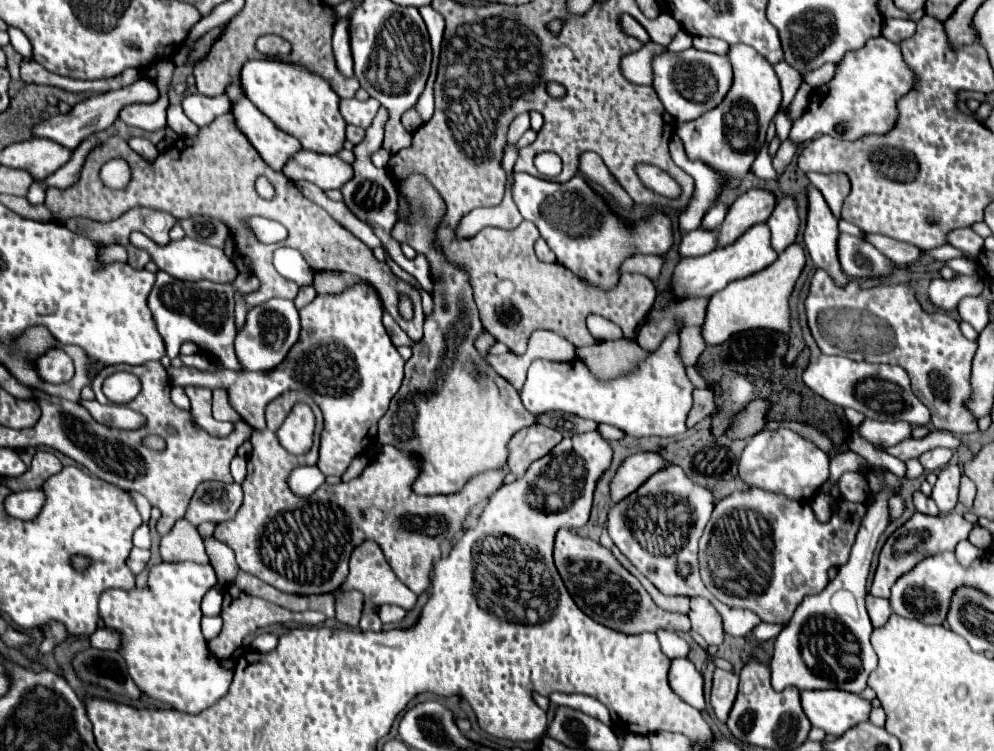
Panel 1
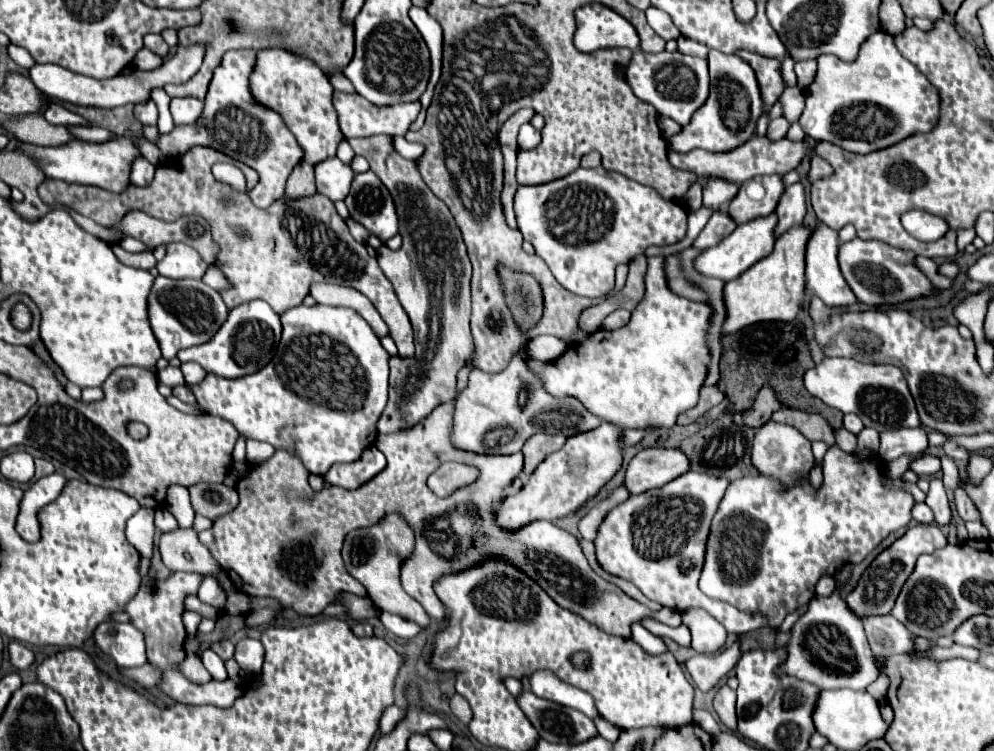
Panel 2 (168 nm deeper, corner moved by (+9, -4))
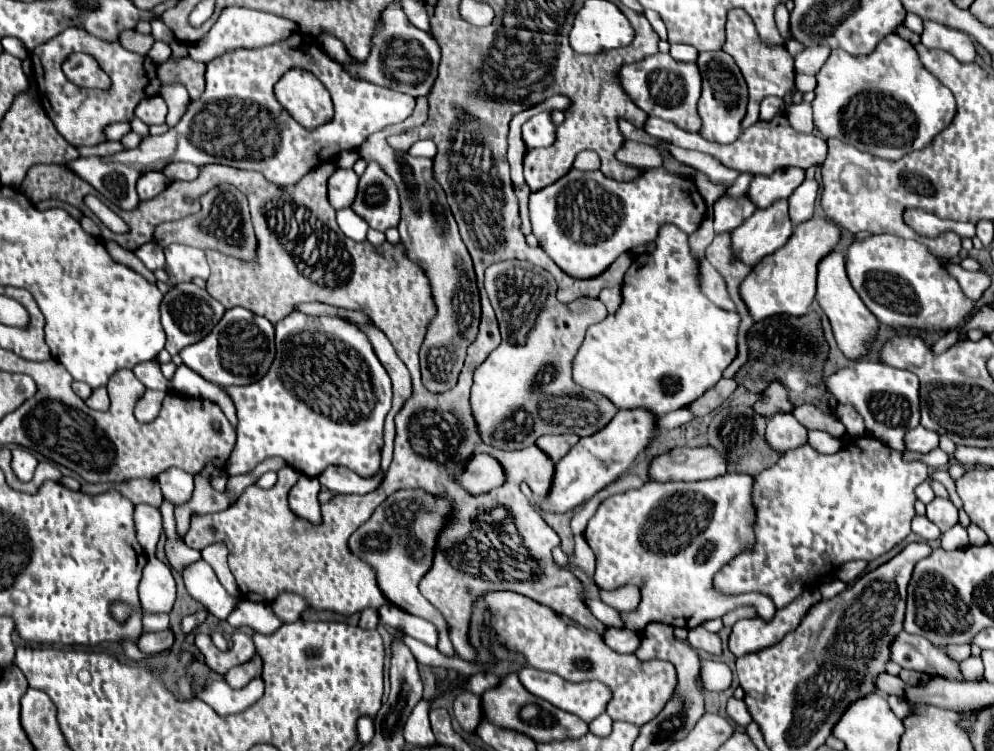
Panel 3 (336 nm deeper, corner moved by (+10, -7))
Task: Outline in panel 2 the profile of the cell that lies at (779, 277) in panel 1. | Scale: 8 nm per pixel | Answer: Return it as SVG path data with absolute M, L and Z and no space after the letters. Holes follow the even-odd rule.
M794 226L784 232L772 250L770 256L760 260L754 268L748 268L740 278L724 284L724 306L726 306L726 320L722 324L724 334L738 332L756 322L792 322L800 312L804 300L804 248L810 238L812 228Z

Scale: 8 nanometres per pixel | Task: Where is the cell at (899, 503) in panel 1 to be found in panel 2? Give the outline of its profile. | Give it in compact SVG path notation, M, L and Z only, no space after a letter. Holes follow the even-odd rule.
M838 446L828 448L824 456L824 482L820 490L814 490L808 480L798 482L792 490L782 490L776 480L768 480L764 476L734 480L710 524L700 590L710 598L736 606L742 612L762 614L770 628L778 628L790 612L814 598L814 586L822 576L832 576L848 562L862 562L890 532L910 522L914 498L902 490L886 490L882 482L884 470L878 458L858 462Z

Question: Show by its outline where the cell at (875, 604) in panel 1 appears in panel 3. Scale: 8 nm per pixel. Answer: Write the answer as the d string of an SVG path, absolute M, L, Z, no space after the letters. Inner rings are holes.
M905 631L899 633L891 645L891 661L899 663L903 669L913 669L931 677L965 681L959 663L951 659L943 647L933 645L921 635L911 635Z

